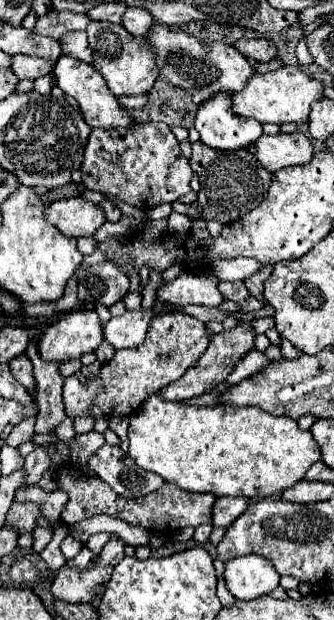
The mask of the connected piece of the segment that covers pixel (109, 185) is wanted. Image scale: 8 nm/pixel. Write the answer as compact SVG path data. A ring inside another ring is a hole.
M142 121L142 123L132 123L130 127L122 127L122 129L92 129L88 137L84 163L82 163L82 183L92 191L118 197L120 201L134 205L138 209L152 209L160 203L172 203L184 197L186 193L192 191L190 189L192 175L194 171L190 169L188 159L182 155L174 133L162 121Z

